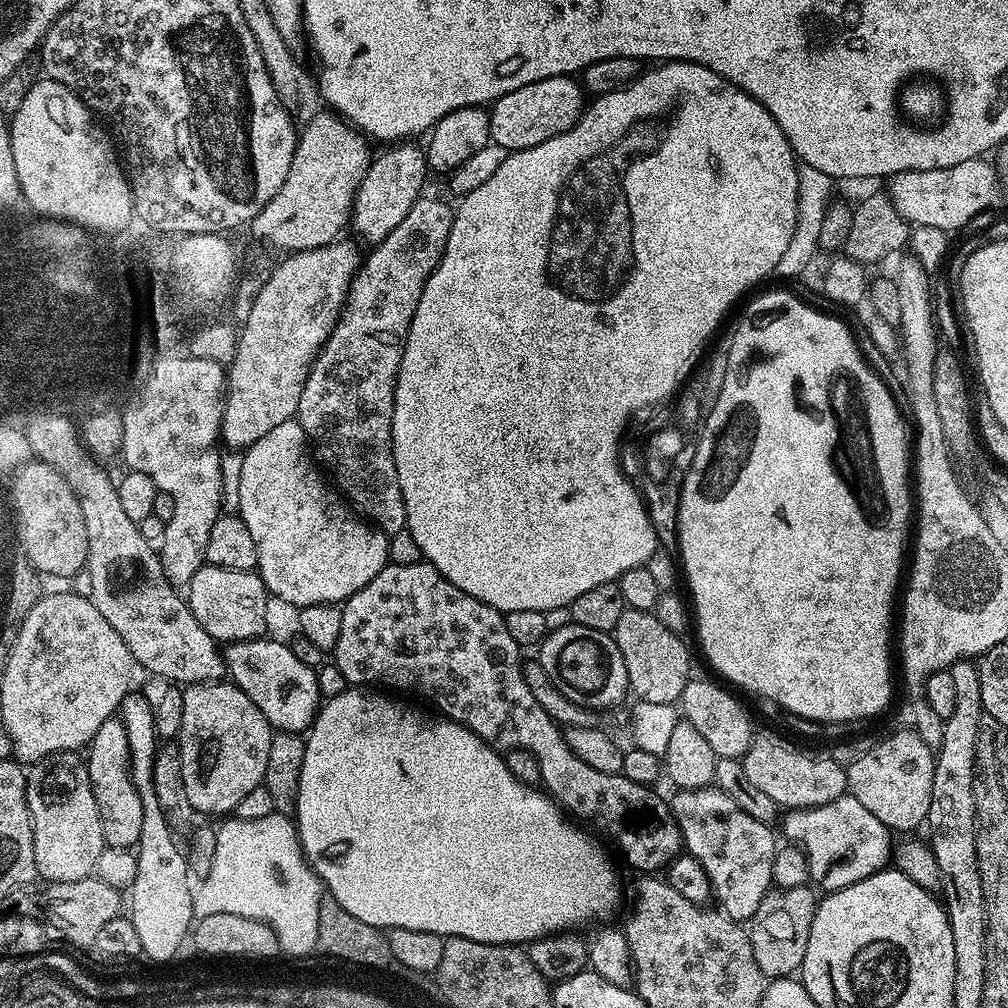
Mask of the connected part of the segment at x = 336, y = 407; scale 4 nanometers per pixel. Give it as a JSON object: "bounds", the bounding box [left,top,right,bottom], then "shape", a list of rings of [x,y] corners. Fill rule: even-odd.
{"bounds":[296,195,454,538],"shape":[[[421,195],[414,206],[410,206],[410,214],[406,214],[406,218],[402,218],[402,222],[398,222],[398,226],[394,226],[390,234],[386,234],[382,243],[369,251],[372,252],[369,256],[367,253],[363,257],[360,269],[348,287],[344,311],[336,321],[334,330],[328,335],[328,341],[320,347],[316,361],[312,363],[306,386],[302,386],[302,398],[296,411],[302,430],[308,435],[318,456],[320,451],[319,459],[322,464],[324,459],[323,467],[328,467],[332,471],[331,479],[340,483],[339,491],[389,538],[405,531],[408,522],[392,453],[396,379],[410,324],[414,312],[418,310],[418,300],[422,298],[422,290],[446,250],[446,238],[450,238],[450,230],[454,226],[453,205],[428,195]]]}

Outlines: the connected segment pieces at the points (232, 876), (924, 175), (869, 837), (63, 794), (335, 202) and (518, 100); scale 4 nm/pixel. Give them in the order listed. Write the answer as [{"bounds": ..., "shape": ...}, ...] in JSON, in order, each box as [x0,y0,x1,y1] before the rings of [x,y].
[{"bounds":[193,810,322,956],"shape":[[[275,810],[269,811],[269,816],[252,816],[249,818],[249,820],[232,820],[236,818],[228,818],[223,821],[225,822],[224,825],[219,825],[219,827],[216,828],[216,837],[218,838],[218,847],[216,848],[216,851],[214,853],[214,866],[210,866],[210,874],[206,874],[202,877],[202,879],[199,881],[199,886],[195,889],[194,895],[193,895],[193,914],[196,918],[210,918],[210,914],[238,914],[242,918],[254,918],[255,920],[260,920],[263,922],[263,924],[268,924],[272,927],[274,930],[274,934],[276,935],[276,941],[278,942],[278,946],[280,947],[280,952],[283,953],[283,955],[288,956],[308,956],[313,955],[313,953],[316,952],[316,943],[318,942],[318,906],[320,905],[320,898],[322,895],[322,885],[320,882],[320,877],[316,875],[315,872],[312,871],[312,868],[308,864],[308,860],[304,856],[303,850],[300,848],[300,838],[296,834],[296,825],[293,823],[291,819],[287,815],[281,814]]]},{"bounds":[886,158,1000,234],"shape":[[[981,158],[958,162],[958,166],[900,172],[887,181],[886,194],[909,225],[937,228],[952,234],[955,228],[966,227],[979,212],[986,211],[1000,196],[1000,180],[995,167],[986,161]]]},{"bounds":[782,795,893,893],"shape":[[[842,795],[834,802],[826,802],[826,806],[785,811],[782,824],[783,820],[787,839],[803,848],[808,858],[809,881],[817,889],[824,888],[825,893],[854,886],[854,882],[889,867],[893,859],[893,833],[852,795]]]},{"bounds":[28,751,105,884],"shape":[[[79,751],[59,752],[31,765],[28,778],[28,809],[34,834],[34,862],[36,875],[50,884],[73,884],[87,880],[95,873],[98,858],[105,850],[102,818],[98,814],[98,802],[90,786],[90,774],[85,757]]]},{"bounds":[250,110,370,254],"shape":[[[323,110],[299,133],[296,141],[296,153],[290,162],[290,174],[286,174],[286,182],[266,202],[266,206],[256,215],[250,225],[250,231],[260,240],[265,240],[272,248],[281,248],[281,253],[291,254],[321,248],[341,239],[343,228],[349,227],[352,219],[352,203],[356,197],[362,178],[368,172],[370,155],[363,132],[352,127],[347,120],[331,110]]]},{"bounds":[488,75,586,152],"shape":[[[571,75],[542,78],[542,82],[530,82],[530,86],[518,86],[510,94],[493,100],[488,117],[490,118],[491,143],[508,149],[509,152],[520,152],[523,148],[538,146],[578,122],[586,107],[586,93],[579,79]]]}]

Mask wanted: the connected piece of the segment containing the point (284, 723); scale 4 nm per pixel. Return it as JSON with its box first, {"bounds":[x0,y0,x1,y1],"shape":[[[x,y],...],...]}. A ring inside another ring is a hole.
{"bounds":[223,638,322,733],"shape":[[[267,638],[234,641],[223,649],[223,653],[224,666],[231,683],[237,684],[242,694],[246,694],[246,698],[250,698],[250,702],[262,710],[273,730],[307,733],[322,703],[317,669],[300,661],[288,644]]]}

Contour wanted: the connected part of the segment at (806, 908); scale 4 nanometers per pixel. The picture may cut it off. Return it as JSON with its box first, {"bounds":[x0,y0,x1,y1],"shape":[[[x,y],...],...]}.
{"bounds":[748,886,818,980],"shape":[[[808,886],[769,890],[766,898],[762,898],[762,906],[758,906],[758,910],[752,915],[748,937],[754,946],[758,970],[762,970],[768,980],[783,980],[799,973],[806,954],[806,942],[810,942],[810,926],[816,913],[818,896],[815,894],[817,895]]]}

